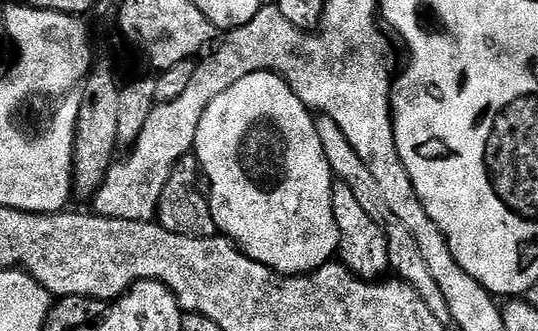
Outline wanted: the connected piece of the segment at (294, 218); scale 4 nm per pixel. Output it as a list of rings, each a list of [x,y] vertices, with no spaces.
[[[253,72],[240,78],[232,86],[228,86],[228,90],[224,90],[224,94],[212,98],[212,102],[200,118],[200,126],[196,130],[196,142],[192,149],[193,155],[198,158],[200,172],[205,183],[206,180],[210,183],[210,188],[208,187],[210,213],[216,222],[218,232],[238,245],[245,256],[268,266],[272,270],[281,272],[284,276],[305,276],[308,272],[314,272],[317,268],[331,263],[338,250],[336,218],[332,214],[332,190],[336,179],[329,168],[327,158],[324,156],[324,149],[320,144],[315,121],[311,109],[306,108],[304,102],[300,102],[300,98],[296,98],[296,94],[292,94],[292,90],[280,76],[274,72]]]

